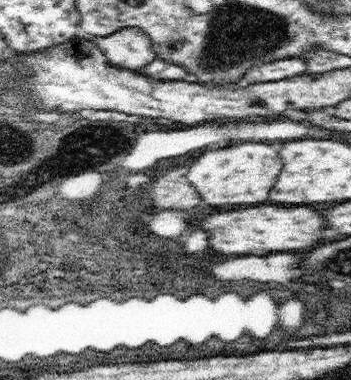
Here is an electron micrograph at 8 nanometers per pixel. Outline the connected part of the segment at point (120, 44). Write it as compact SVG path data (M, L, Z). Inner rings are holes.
M123 28L107 36L86 36L86 39L101 48L108 64L117 68L137 70L157 58L151 38L139 28Z

